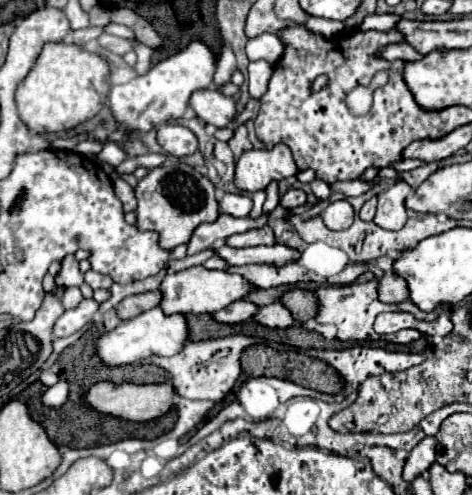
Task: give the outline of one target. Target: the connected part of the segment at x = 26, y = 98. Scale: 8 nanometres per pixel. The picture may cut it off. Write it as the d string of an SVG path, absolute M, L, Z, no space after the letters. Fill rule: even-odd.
M46 44L30 70L30 74L18 84L16 106L22 122L34 134L46 132L70 132L78 124L94 118L110 90L110 68L94 52L76 44ZM108 78L108 86L106 86Z

